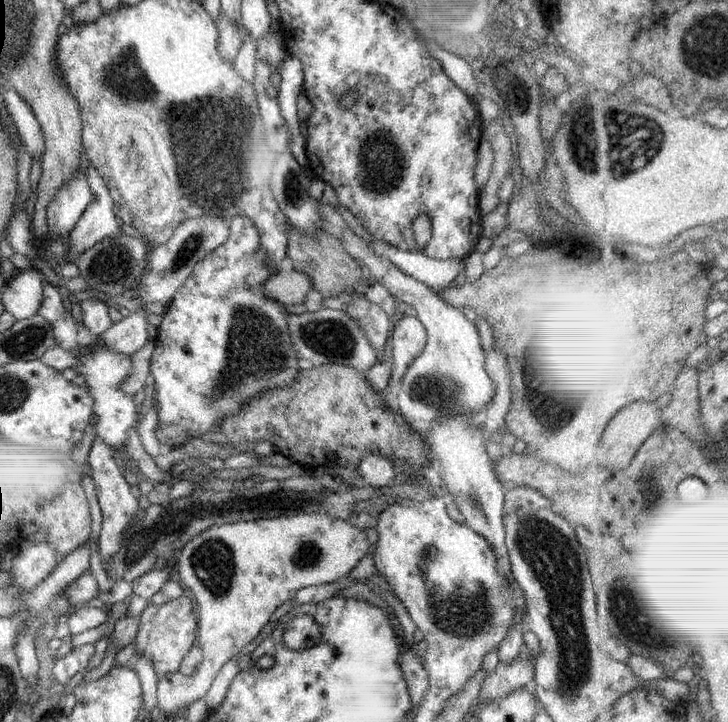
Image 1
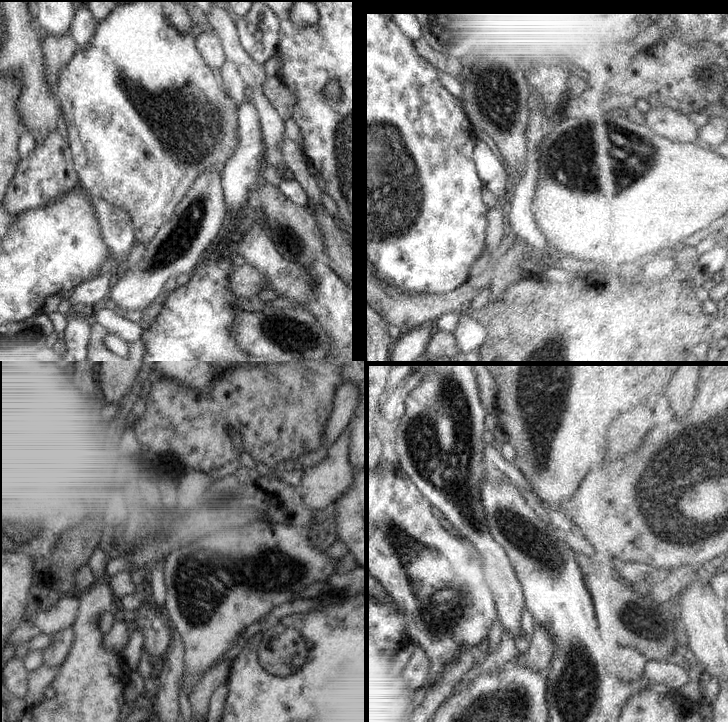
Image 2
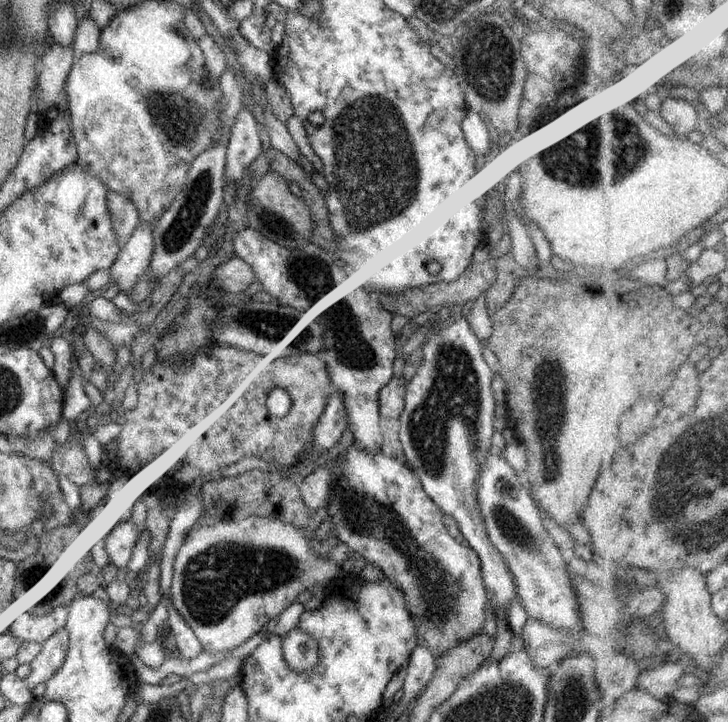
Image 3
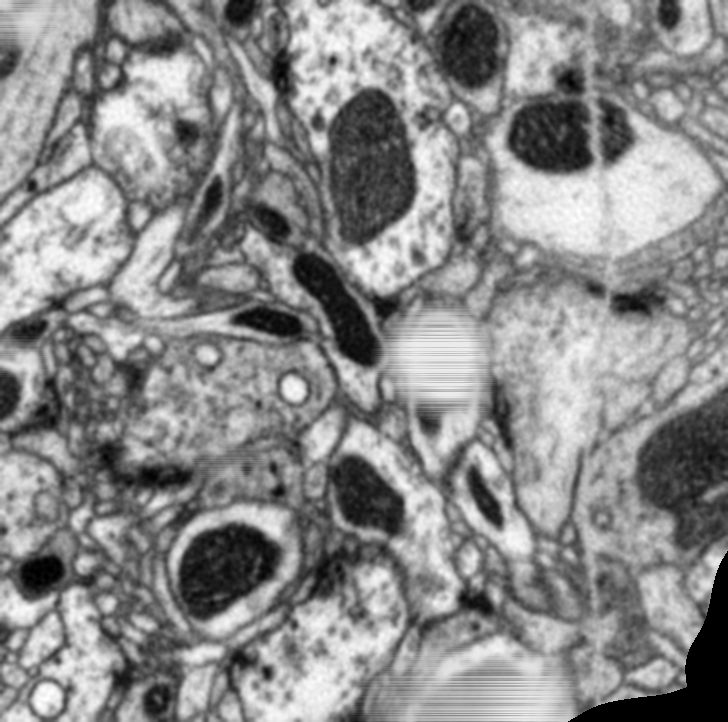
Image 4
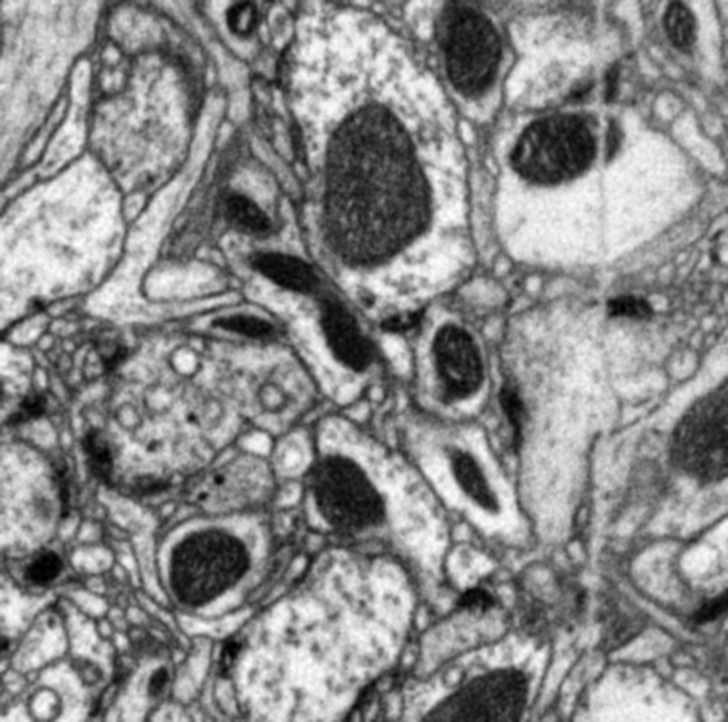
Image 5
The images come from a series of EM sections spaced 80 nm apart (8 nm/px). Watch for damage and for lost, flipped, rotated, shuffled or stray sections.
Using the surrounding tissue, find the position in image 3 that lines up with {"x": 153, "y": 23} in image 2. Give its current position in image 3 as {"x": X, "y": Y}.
{"x": 157, "y": 19}

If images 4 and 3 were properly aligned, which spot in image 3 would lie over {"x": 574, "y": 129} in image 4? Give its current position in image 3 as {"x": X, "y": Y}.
{"x": 587, "y": 145}

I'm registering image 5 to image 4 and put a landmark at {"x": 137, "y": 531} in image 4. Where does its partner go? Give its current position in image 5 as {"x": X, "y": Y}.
{"x": 131, "y": 532}

